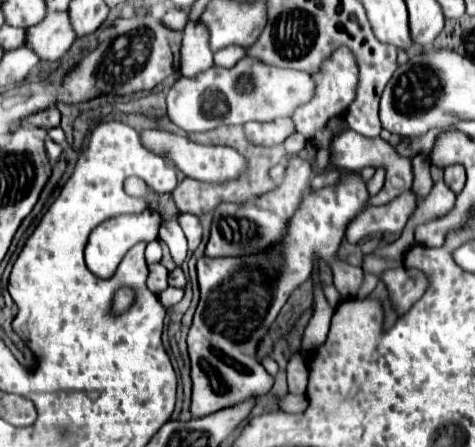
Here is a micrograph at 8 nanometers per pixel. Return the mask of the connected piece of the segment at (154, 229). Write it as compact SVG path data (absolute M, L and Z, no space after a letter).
M146 210L143 214L127 214L127 216L117 216L111 220L105 220L91 232L85 247L85 262L87 268L99 276L99 278L111 278L123 256L131 246L137 242L149 243L158 239L161 226L161 217L158 213Z

